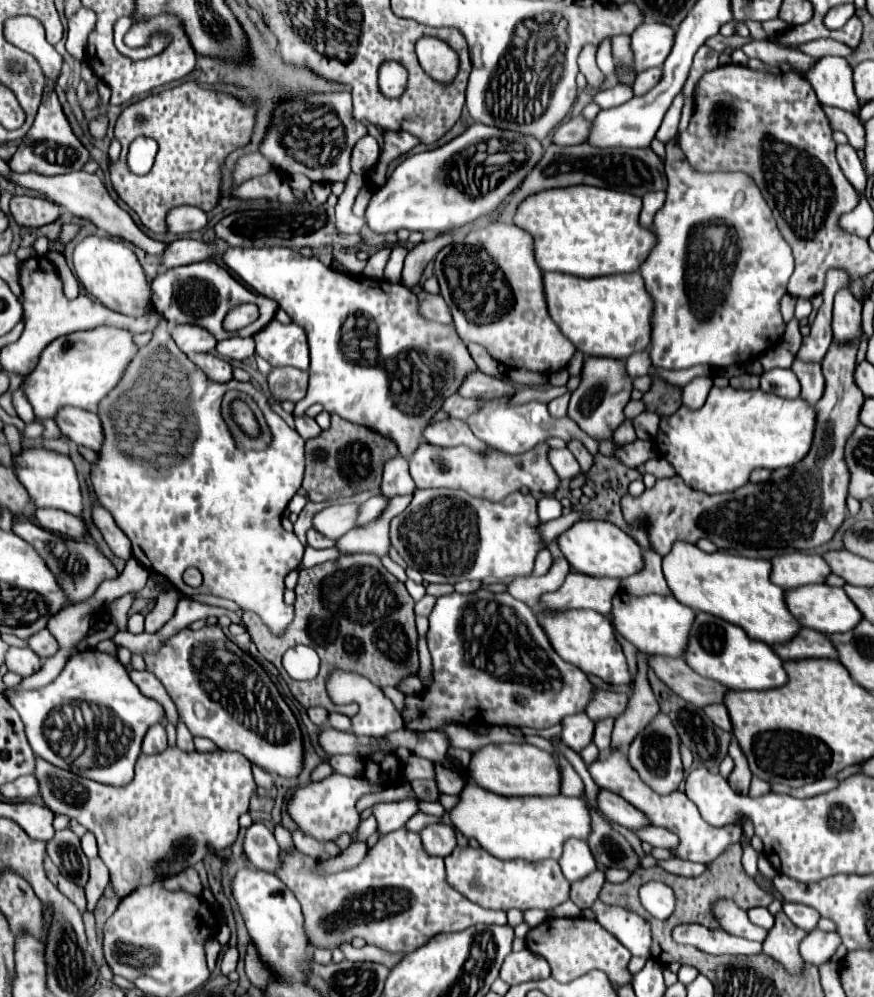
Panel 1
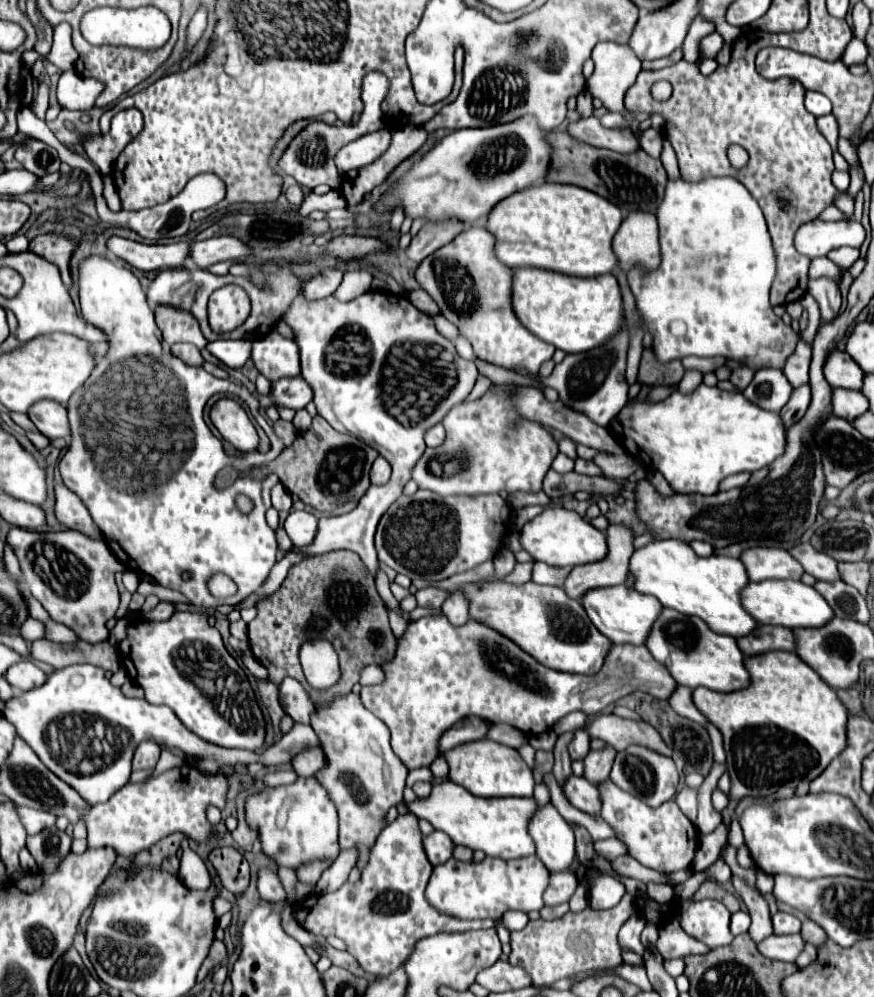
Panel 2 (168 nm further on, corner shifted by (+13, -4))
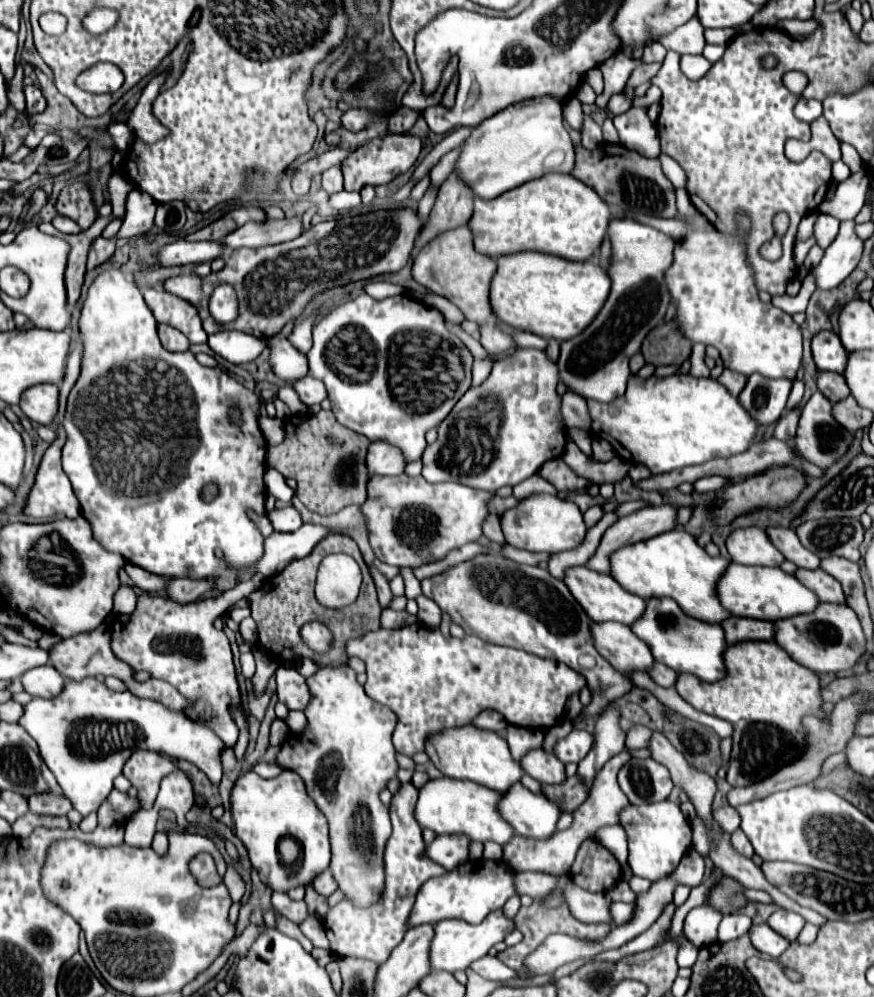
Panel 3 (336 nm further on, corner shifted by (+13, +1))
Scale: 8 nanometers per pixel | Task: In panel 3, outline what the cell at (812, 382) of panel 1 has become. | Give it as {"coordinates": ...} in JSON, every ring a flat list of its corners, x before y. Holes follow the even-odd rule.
{"coordinates":[[797,406,795,410,785,412,785,414,777,420,777,426,775,426,773,436,779,438,779,440,793,440,793,432,797,430,797,422,799,422,801,410,803,410,803,408]]}

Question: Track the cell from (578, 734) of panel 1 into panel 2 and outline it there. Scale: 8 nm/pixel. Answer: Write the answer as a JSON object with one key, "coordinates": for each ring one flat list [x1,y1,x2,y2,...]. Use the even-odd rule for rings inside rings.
{"coordinates":[[577,729,571,745,569,745,569,753,571,753,571,759,585,759,585,755,591,751,589,747,589,741,591,737,585,733,585,729]]}

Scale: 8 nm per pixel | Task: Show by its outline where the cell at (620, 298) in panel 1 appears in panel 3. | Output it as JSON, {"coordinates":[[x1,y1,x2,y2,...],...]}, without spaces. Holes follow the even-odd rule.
{"coordinates":[[519,252,517,256,497,258,497,266,497,276,493,278,491,288,491,300,497,318,517,330,527,330,547,340,555,338,559,342,565,342,579,336,597,318,611,290,611,280,597,262,569,264,567,260,557,260,557,256,545,256,539,252]]}

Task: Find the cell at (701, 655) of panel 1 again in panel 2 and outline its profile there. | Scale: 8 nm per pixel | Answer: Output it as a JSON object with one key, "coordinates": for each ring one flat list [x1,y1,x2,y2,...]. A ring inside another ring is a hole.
{"coordinates":[[663,609,645,645,651,655,659,663,663,663,667,671,675,677,677,685,685,685,689,689,707,687,721,693,731,693,749,685,749,673,743,665,745,655,739,651,737,641,729,635,719,635,711,631,699,617,689,617,677,613,675,609]]}

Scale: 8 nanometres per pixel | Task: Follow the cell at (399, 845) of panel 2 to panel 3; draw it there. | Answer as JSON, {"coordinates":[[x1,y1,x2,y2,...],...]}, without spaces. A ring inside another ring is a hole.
{"coordinates":[[401,784,401,790,393,796,391,802,391,822,393,832,385,844,385,888,383,898,369,906,357,908,349,900,341,900,323,916,325,932,331,942,331,950,339,956,355,956,365,958,377,964,383,964,391,950,403,940,409,930,409,914,415,904,415,894,431,876,439,876,445,872,439,864,433,864,425,856,425,842,421,838,421,826,415,820,415,804,417,804,417,788,413,784]]}

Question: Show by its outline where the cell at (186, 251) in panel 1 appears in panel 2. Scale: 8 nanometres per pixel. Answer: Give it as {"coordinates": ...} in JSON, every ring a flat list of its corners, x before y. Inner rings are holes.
{"coordinates":[[213,237,191,247,191,259,201,269,207,269,219,261,239,261,243,257,249,257,251,253,253,251,245,249,245,245,237,241,237,237]]}

